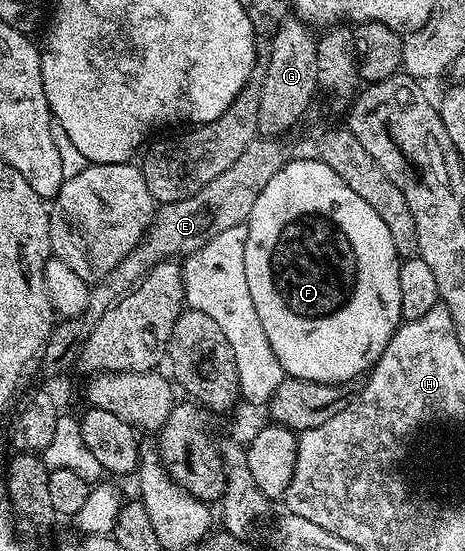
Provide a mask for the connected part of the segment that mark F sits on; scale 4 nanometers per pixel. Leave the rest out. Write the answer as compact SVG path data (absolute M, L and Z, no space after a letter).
M319 159L313 161L290 160L263 187L259 199L255 199L255 207L251 207L248 219L247 247L243 251L243 267L247 267L247 287L251 287L251 300L255 302L255 311L259 314L259 323L263 323L263 335L267 335L267 343L271 343L271 351L275 351L275 359L283 367L283 371L290 377L298 377L304 381L341 385L345 381L353 381L357 376L368 374L383 355L391 335L397 326L402 324L401 304L399 303L399 267L402 258L397 256L395 242L391 240L391 231L387 231L387 223L379 219L379 214L367 204L367 199L355 195L327 163Z

